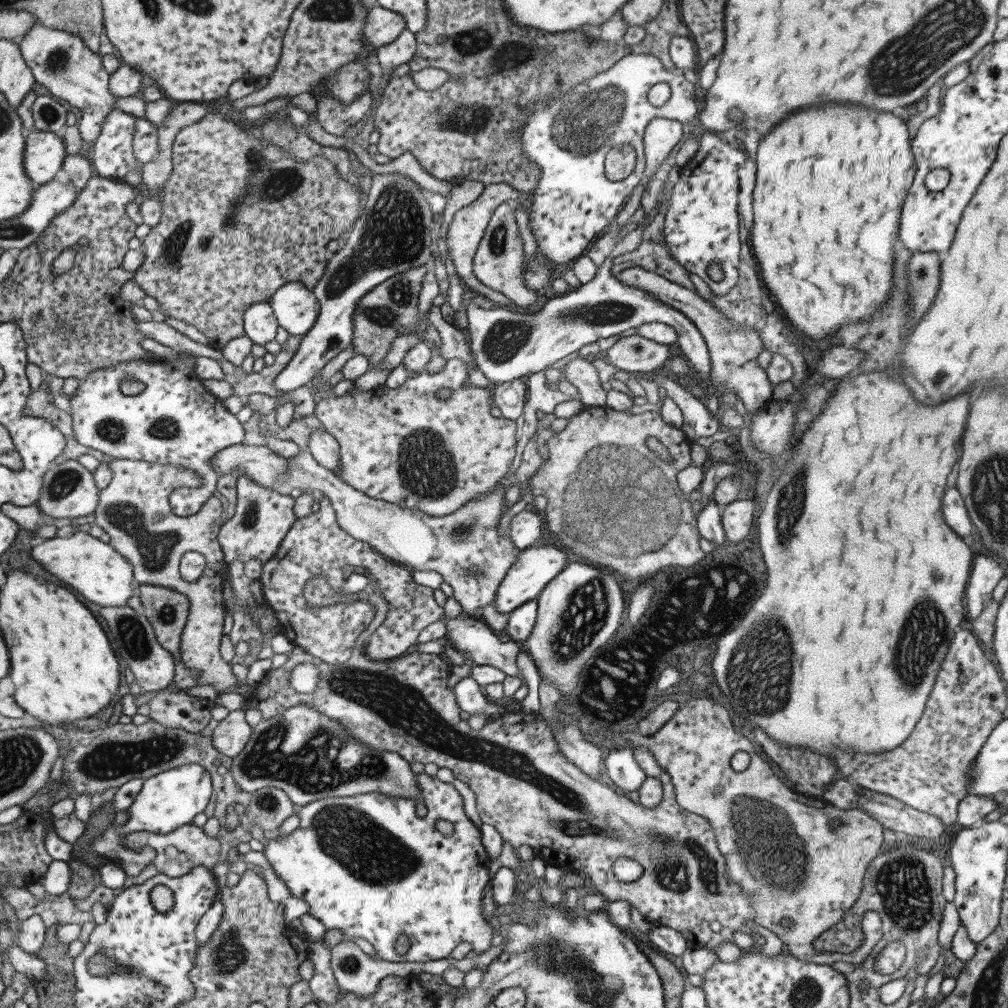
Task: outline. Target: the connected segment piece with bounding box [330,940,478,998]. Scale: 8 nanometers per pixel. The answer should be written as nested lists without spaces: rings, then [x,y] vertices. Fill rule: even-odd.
[[[343,940],[336,944],[330,950],[331,967],[334,978],[338,982],[338,988],[345,994],[358,994],[362,998],[370,998],[372,994],[378,992],[380,982],[387,976],[408,976],[417,975],[420,972],[428,972],[430,974],[442,975],[444,971],[450,967],[457,968],[462,972],[469,972],[473,969],[478,969],[472,954],[465,956],[461,960],[450,958],[441,958],[440,960],[430,960],[430,962],[388,962],[374,955],[366,954],[354,940]]]

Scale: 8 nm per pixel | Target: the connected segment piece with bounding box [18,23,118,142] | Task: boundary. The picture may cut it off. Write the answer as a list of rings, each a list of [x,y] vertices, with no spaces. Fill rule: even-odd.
[[[32,24],[26,36],[18,40],[20,53],[30,67],[35,80],[45,86],[54,98],[63,99],[82,111],[78,128],[82,140],[96,142],[108,114],[116,108],[118,97],[108,88],[111,74],[102,65],[102,55],[92,52],[88,45],[68,31]]]

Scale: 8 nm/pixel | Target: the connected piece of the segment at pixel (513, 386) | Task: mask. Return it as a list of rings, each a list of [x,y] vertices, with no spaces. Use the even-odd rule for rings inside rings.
[[[514,379],[491,388],[493,403],[501,410],[503,417],[516,420],[523,413],[526,401],[525,379]]]

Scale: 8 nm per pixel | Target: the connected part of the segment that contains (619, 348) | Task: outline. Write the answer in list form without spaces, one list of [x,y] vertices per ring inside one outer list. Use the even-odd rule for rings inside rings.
[[[634,335],[622,338],[607,350],[608,362],[628,373],[648,373],[659,370],[672,354],[667,345]]]

